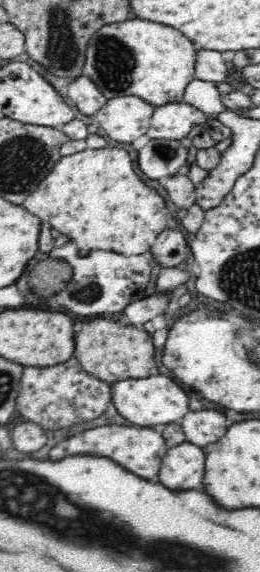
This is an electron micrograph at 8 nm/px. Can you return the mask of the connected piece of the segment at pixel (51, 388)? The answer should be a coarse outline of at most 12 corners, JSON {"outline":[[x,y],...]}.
{"outline":[[77,358],[25,368],[17,412],[46,431],[100,417],[111,386]]}

